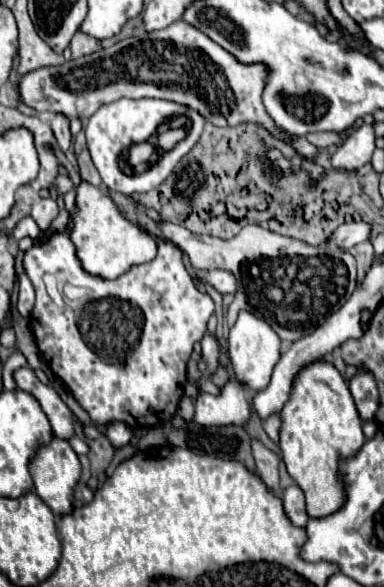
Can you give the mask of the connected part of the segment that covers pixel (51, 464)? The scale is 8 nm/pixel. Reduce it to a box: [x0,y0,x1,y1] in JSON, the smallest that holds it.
[30,437,82,517]

